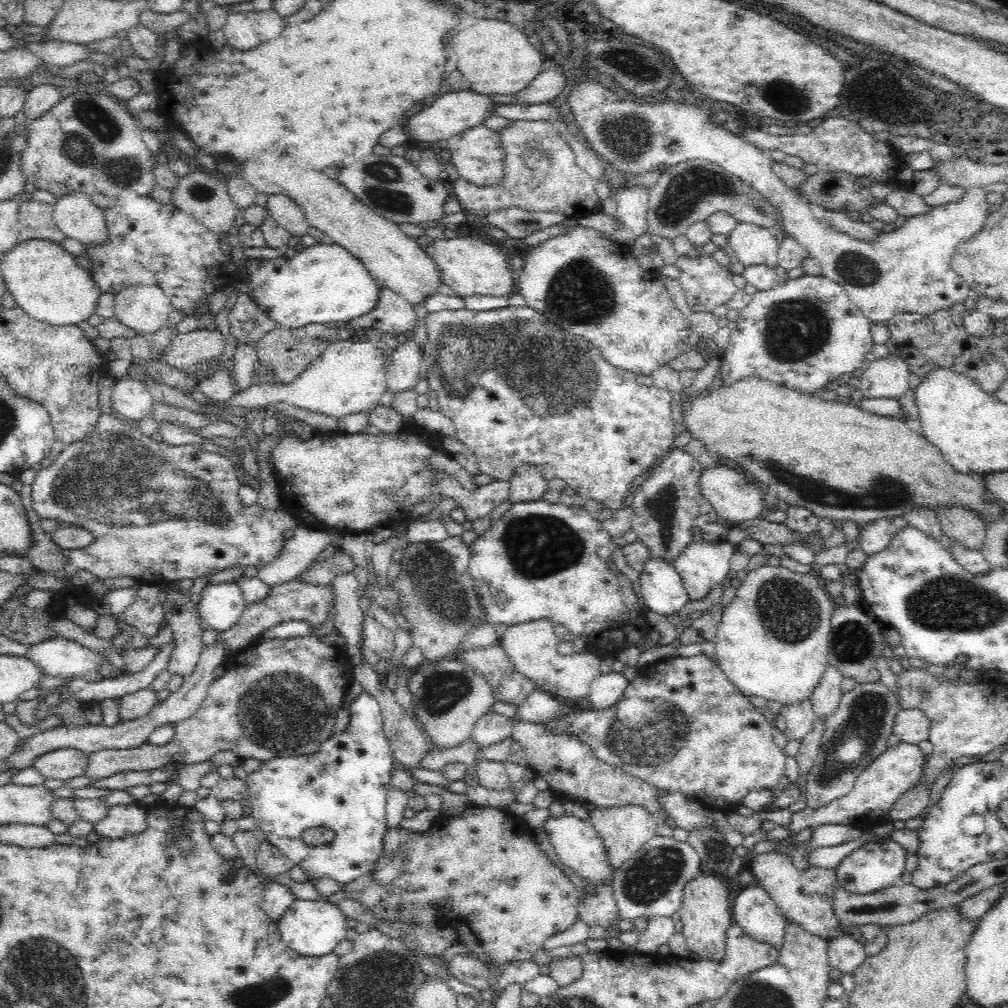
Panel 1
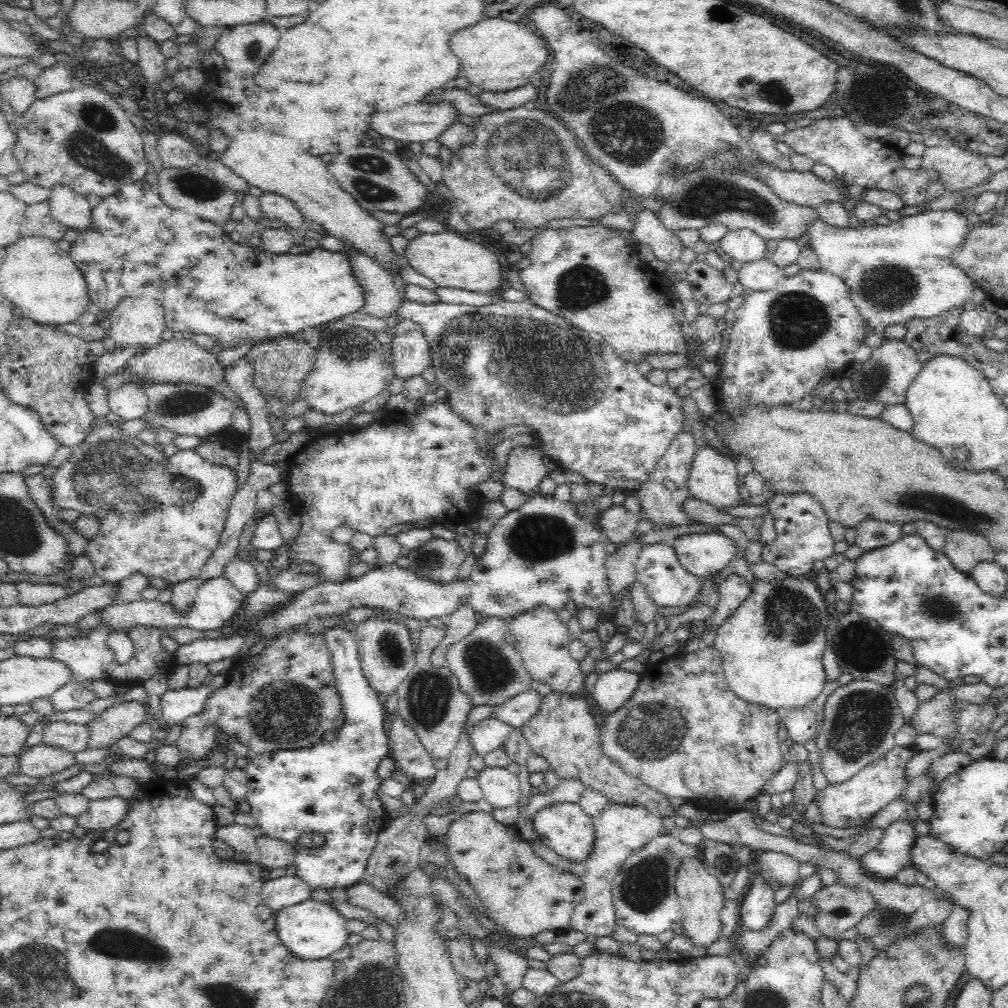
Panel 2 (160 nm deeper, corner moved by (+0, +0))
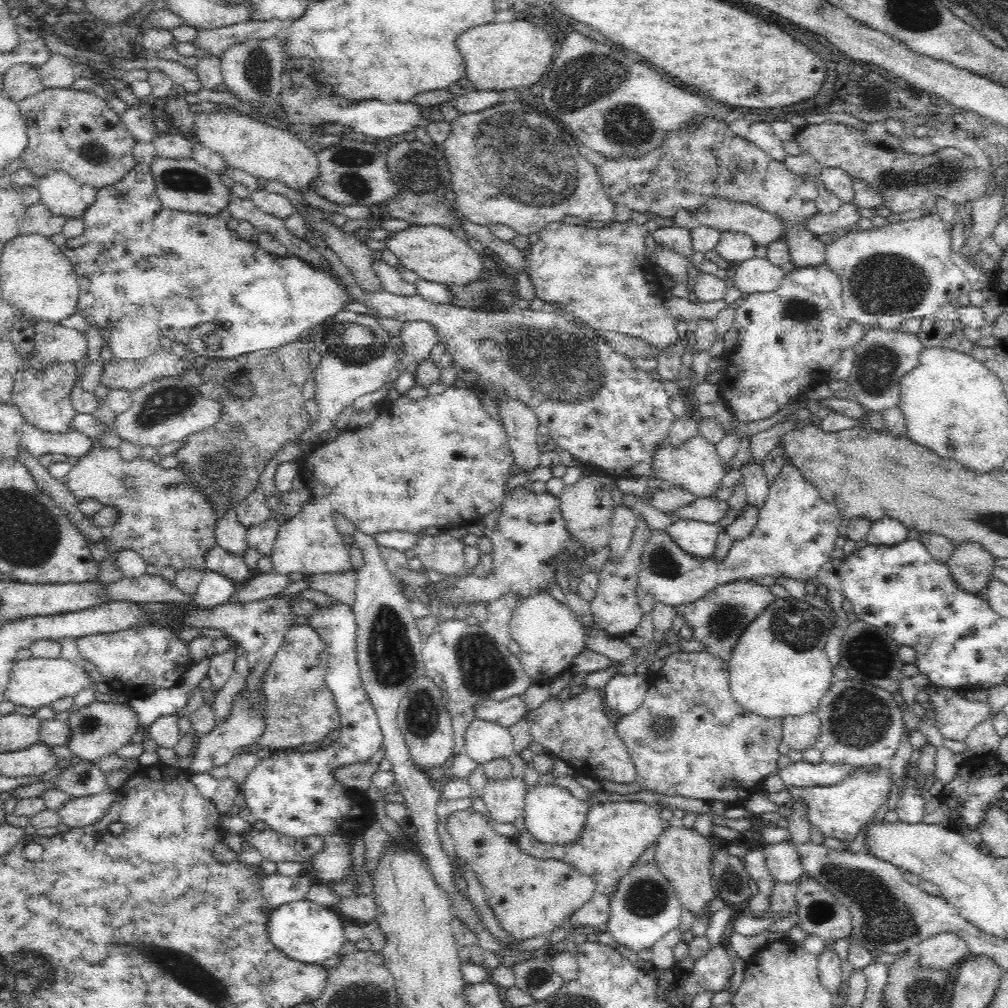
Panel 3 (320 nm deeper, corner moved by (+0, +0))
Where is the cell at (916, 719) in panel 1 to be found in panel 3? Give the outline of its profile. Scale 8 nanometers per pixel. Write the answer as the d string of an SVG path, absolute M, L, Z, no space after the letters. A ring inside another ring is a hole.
M927 688L929 699L935 706L936 725L944 739L962 740L980 721L991 717L991 706L987 700L974 702L951 688Z

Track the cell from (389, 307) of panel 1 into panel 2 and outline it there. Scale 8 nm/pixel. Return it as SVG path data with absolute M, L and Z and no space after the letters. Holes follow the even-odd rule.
M344 250L350 261L354 279L358 281L364 293L364 311L376 318L385 318L396 313L402 298L394 286L391 273L377 260L359 250Z

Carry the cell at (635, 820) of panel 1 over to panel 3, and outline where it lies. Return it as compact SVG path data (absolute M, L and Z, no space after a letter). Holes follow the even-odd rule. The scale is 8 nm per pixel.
M620 801L594 803L586 812L582 834L576 842L553 845L543 843L532 836L528 830L513 838L518 849L540 860L554 859L572 865L581 873L590 875L596 881L592 898L571 916L572 928L580 931L605 932L608 920L609 900L612 886L634 866L638 856L654 844L664 830L664 820L658 807L647 805L643 801Z

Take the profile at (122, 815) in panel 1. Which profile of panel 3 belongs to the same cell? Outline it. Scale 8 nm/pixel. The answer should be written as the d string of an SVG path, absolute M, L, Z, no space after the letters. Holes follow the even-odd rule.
M106 790L92 796L71 797L56 813L60 815L62 824L67 824L69 828L82 828L94 824L100 816L104 816L114 798L115 792Z

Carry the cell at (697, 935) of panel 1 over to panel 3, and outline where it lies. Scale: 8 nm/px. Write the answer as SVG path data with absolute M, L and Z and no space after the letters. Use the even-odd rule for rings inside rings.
M667 826L655 842L654 863L658 871L668 879L675 890L680 904L692 914L700 914L716 894L711 877L712 844L708 837L696 829L680 826Z

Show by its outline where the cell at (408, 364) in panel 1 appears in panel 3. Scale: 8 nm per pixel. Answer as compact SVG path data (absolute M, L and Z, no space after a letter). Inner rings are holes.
M415 321L403 324L401 335L396 341L400 347L400 355L405 360L423 361L428 359L430 350L439 341L439 337L434 325L424 321Z

